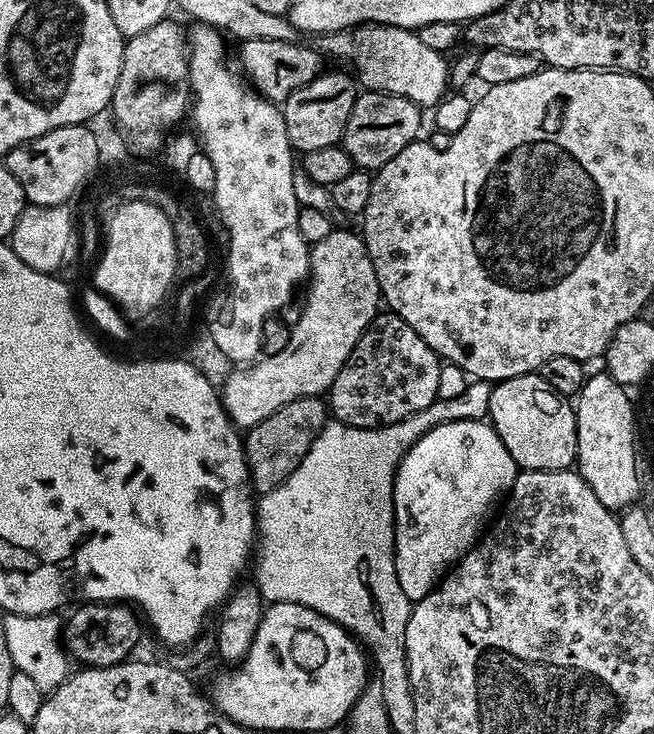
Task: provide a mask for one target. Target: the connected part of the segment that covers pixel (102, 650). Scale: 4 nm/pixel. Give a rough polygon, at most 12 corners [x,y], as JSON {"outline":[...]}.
{"outline":[[84,602],[63,621],[77,665],[135,653],[141,617],[127,603]]}

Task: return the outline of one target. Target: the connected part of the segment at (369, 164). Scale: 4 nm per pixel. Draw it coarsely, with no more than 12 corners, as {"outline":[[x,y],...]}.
{"outline":[[361,91],[342,147],[381,168],[421,135],[419,106]]}

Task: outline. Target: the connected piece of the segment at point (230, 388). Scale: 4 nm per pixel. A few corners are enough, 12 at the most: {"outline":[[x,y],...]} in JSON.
{"outline":[[363,235],[311,245],[281,352],[222,384],[237,429],[323,397],[382,297]]}

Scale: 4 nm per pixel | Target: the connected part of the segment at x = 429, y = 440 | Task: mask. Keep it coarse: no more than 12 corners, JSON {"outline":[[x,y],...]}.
{"outline":[[484,420],[431,428],[396,467],[396,573],[426,598],[518,469]]}

